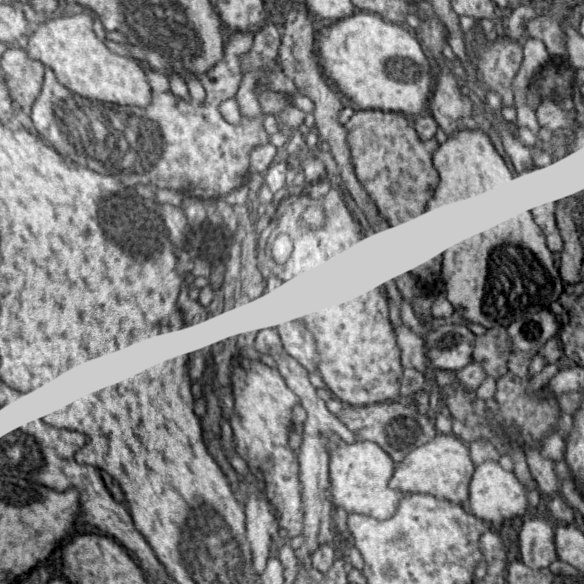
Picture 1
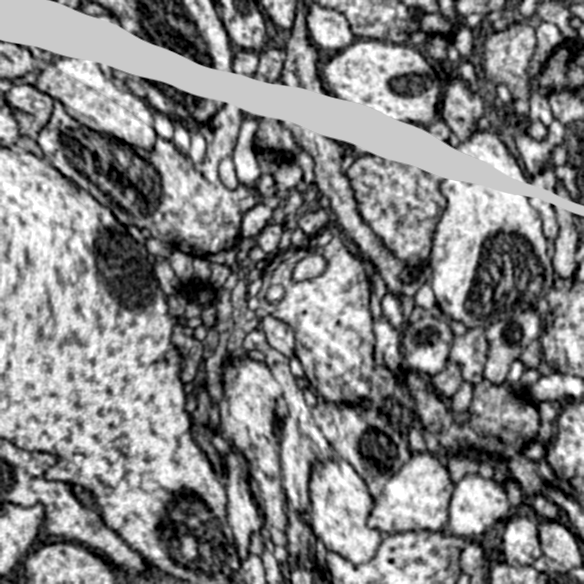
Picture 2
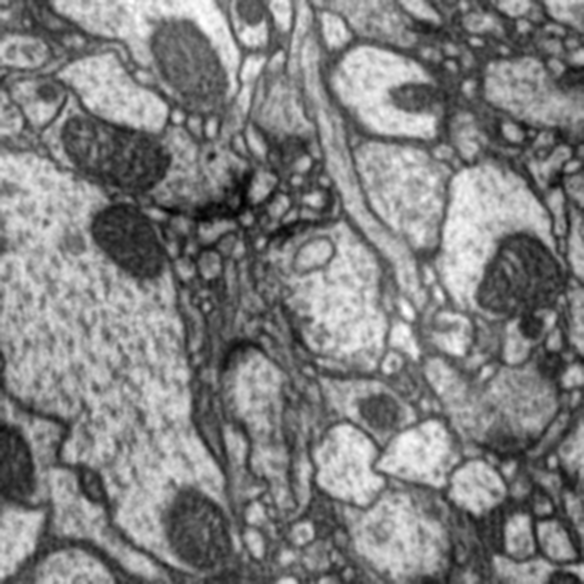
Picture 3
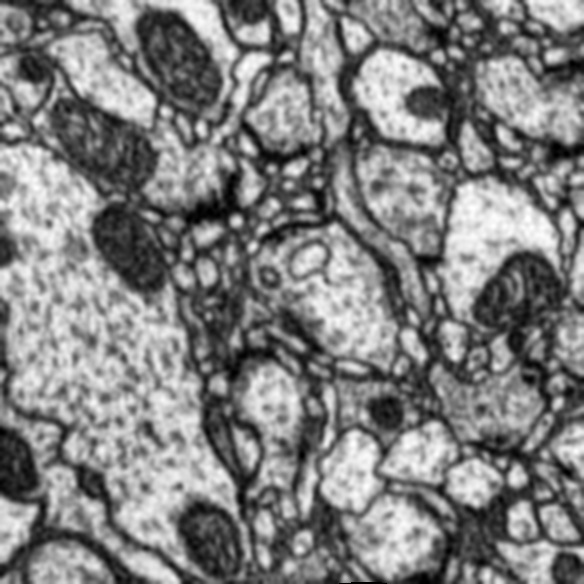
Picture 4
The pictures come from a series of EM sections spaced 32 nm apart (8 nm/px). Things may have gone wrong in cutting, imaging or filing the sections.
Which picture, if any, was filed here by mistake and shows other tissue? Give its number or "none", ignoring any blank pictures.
none

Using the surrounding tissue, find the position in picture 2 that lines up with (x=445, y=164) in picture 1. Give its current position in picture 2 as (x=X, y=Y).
(x=452, y=189)

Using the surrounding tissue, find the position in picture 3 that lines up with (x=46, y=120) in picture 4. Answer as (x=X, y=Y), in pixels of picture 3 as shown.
(x=54, y=135)

